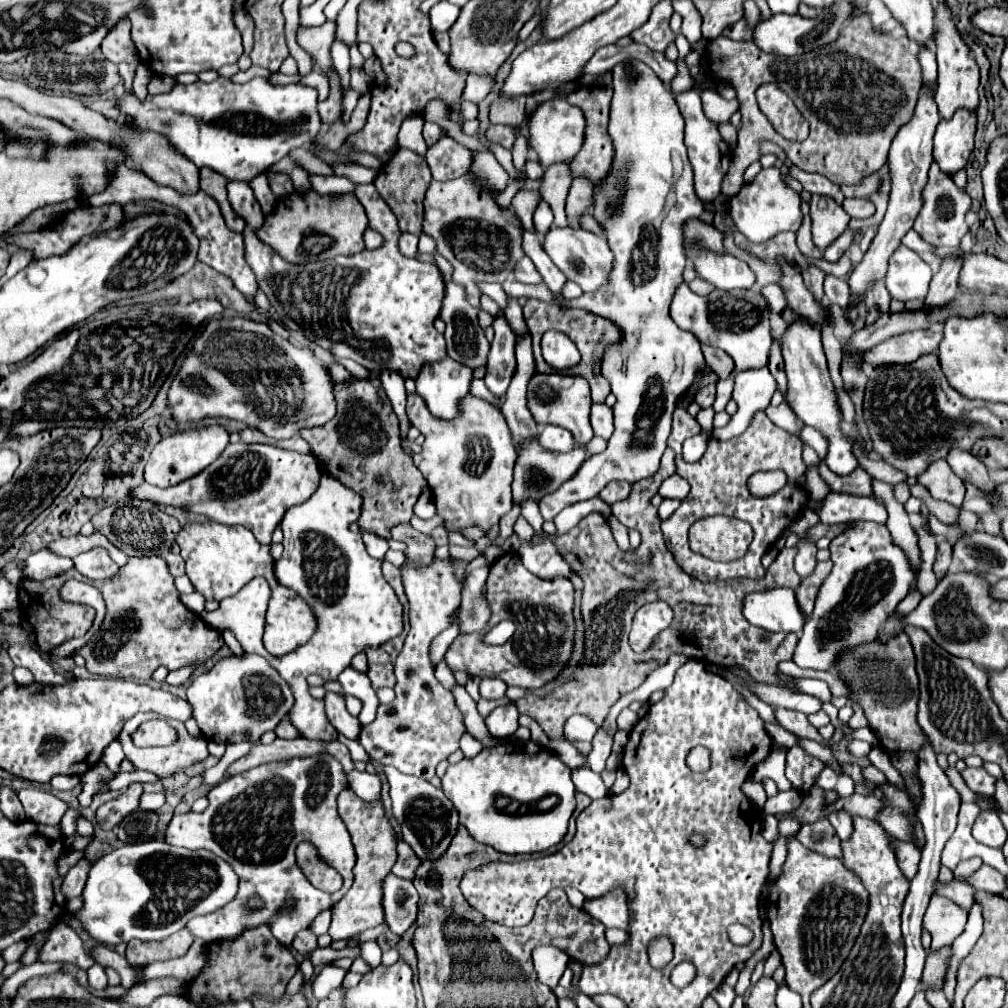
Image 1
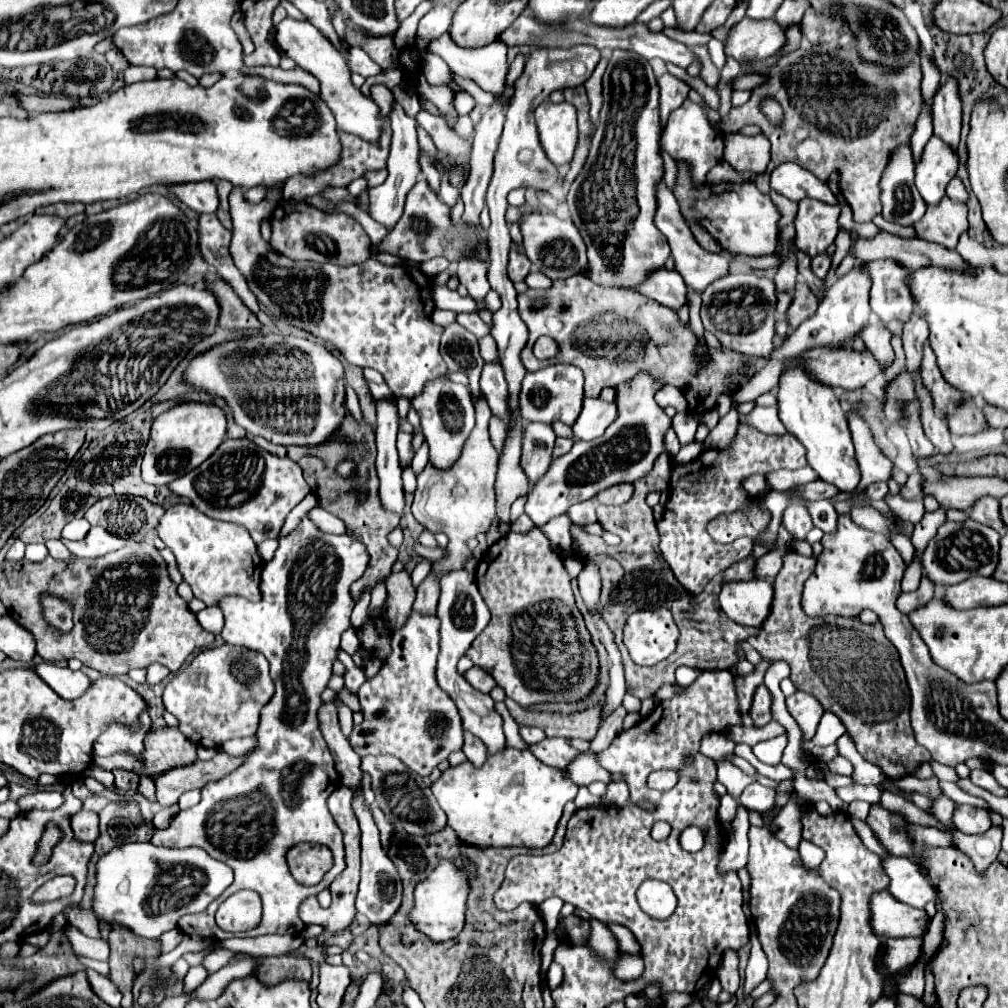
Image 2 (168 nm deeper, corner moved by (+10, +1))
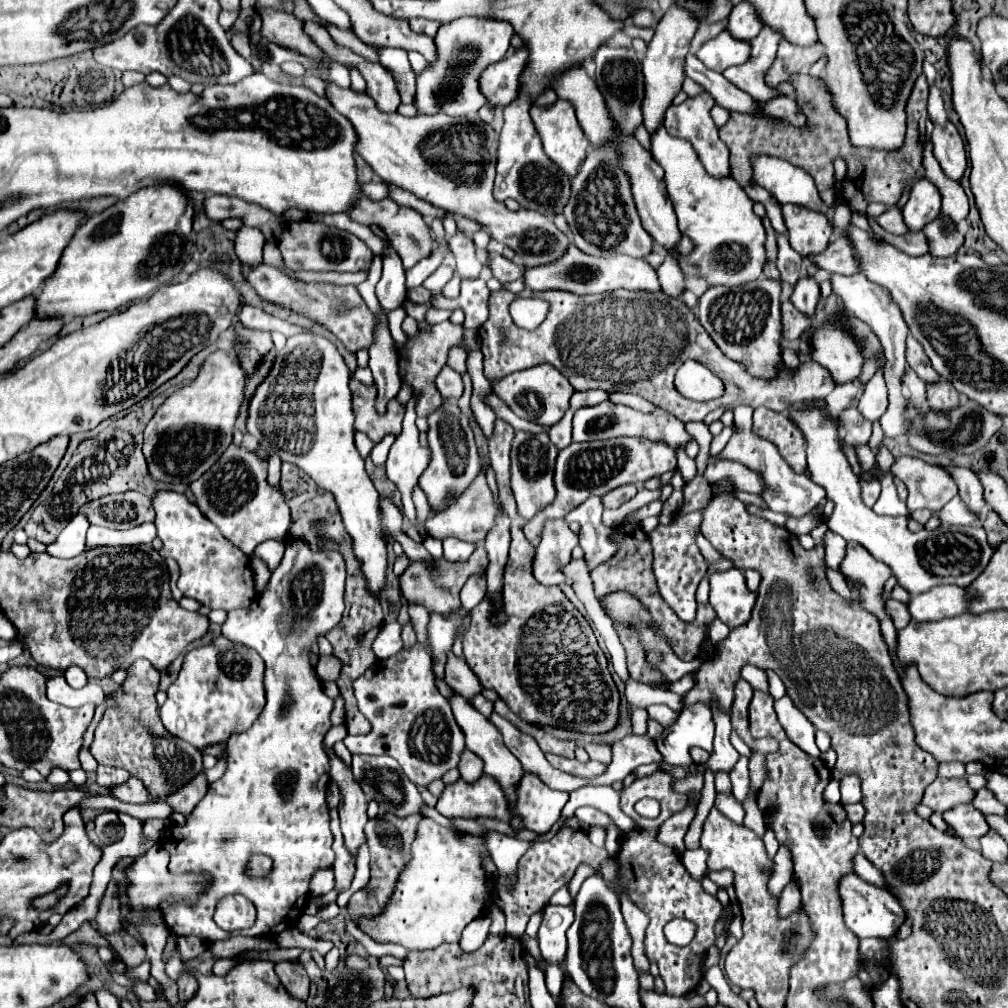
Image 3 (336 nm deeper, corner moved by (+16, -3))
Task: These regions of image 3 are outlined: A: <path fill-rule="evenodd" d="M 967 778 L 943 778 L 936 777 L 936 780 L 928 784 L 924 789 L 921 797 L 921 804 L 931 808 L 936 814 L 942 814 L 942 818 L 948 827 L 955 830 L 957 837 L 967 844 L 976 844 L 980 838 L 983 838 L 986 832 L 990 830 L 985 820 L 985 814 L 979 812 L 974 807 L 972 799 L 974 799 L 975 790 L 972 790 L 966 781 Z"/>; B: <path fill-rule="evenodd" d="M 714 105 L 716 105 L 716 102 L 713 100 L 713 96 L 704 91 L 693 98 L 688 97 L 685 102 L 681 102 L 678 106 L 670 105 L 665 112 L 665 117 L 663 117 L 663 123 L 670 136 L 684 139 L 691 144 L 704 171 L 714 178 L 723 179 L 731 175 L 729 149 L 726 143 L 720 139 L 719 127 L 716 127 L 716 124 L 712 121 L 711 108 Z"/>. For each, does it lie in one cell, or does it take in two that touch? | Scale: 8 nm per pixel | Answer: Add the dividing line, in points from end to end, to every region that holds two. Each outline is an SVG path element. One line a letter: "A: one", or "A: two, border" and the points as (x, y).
A: two, border (970, 804), (961, 803), (941, 813)
B: one

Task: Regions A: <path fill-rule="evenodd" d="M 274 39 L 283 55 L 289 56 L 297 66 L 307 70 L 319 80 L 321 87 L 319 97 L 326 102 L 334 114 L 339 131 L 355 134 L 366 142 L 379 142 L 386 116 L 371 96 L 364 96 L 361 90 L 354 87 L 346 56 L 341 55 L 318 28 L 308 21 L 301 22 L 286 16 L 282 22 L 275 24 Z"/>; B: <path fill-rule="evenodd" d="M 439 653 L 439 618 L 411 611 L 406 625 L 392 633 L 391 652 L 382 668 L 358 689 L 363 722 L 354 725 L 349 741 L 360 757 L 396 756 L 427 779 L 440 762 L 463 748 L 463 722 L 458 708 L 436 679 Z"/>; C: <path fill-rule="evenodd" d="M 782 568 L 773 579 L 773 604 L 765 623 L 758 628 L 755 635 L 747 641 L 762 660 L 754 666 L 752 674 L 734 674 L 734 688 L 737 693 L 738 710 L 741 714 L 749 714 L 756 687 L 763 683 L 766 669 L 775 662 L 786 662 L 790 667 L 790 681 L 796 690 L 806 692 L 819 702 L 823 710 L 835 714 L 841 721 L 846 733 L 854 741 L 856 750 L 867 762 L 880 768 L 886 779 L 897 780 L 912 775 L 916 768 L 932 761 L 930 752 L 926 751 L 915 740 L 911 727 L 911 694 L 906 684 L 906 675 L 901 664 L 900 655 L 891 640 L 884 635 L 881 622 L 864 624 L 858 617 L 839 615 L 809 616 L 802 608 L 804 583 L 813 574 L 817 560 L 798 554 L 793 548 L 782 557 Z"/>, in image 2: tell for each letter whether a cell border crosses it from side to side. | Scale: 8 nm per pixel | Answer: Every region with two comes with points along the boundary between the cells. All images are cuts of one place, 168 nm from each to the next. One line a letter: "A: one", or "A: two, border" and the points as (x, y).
A: one
B: one
C: one

